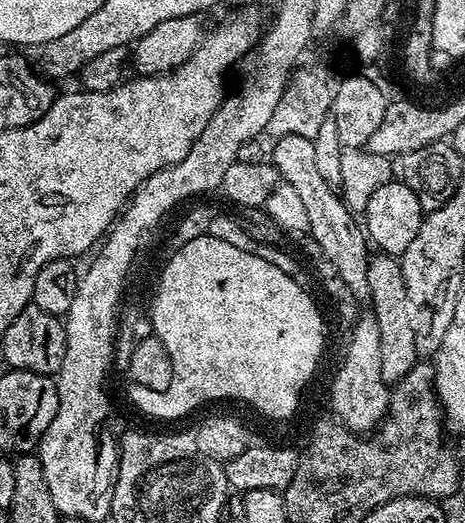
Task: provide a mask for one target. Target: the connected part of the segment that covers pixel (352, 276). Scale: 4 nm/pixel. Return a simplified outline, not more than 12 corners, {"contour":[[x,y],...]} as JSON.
{"contour":[[274,138],[270,164],[309,215],[309,237],[357,301],[369,238],[317,168],[312,138]]}

